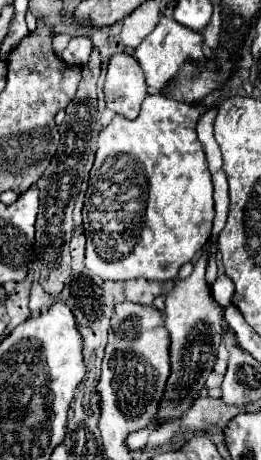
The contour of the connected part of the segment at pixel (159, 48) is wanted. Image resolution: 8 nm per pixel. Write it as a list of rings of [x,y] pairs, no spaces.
[[[162,16],[158,26],[144,38],[144,42],[134,50],[134,58],[138,60],[140,68],[146,74],[146,84],[152,90],[162,92],[164,86],[178,74],[180,66],[184,64],[186,58],[194,58],[194,60],[202,60],[204,52],[202,52],[202,36],[182,24],[178,24],[174,18]]]

